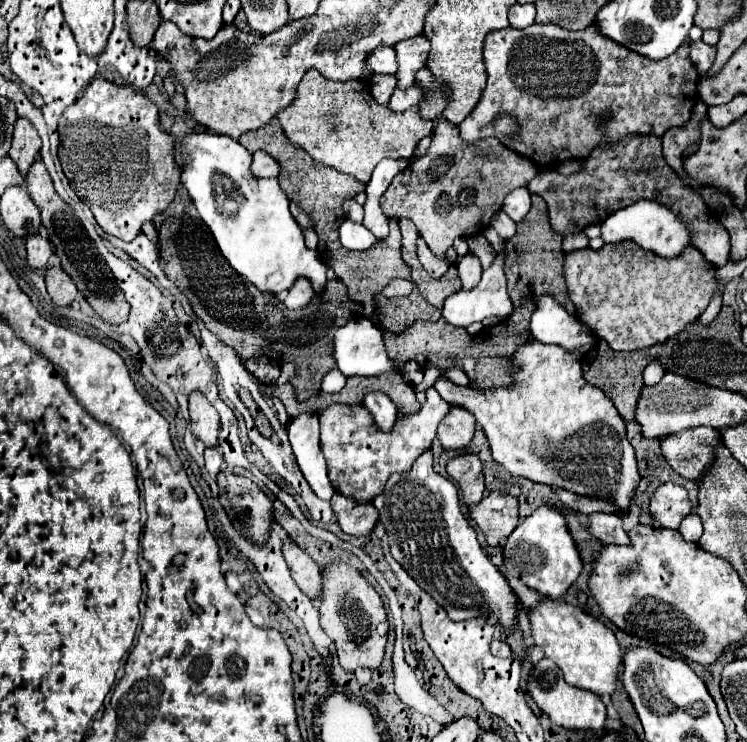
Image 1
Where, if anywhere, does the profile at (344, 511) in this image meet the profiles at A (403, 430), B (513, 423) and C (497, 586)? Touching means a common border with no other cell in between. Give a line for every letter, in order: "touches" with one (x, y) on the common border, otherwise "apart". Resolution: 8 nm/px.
A: touches (352, 499)
B: apart
C: touches (377, 510)

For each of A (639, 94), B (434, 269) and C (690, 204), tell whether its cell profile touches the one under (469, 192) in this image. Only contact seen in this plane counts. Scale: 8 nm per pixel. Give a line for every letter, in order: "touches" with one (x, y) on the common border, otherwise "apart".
A: touches (500, 142)
B: touches (431, 249)
C: touches (530, 179)

